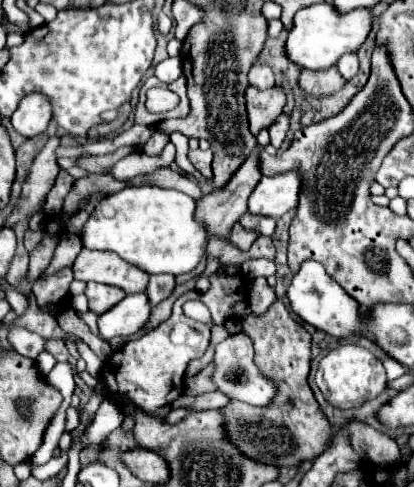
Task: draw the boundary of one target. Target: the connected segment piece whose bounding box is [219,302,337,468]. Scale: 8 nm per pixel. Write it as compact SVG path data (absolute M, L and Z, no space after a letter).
M275 302L263 316L249 316L241 320L243 332L255 342L255 364L263 376L277 384L277 398L269 406L249 406L237 400L229 400L219 412L225 424L227 440L241 450L247 458L263 464L277 464L281 468L301 466L303 462L317 458L331 444L337 432L321 412L307 384L309 360L311 360L311 334L291 318L283 302Z

